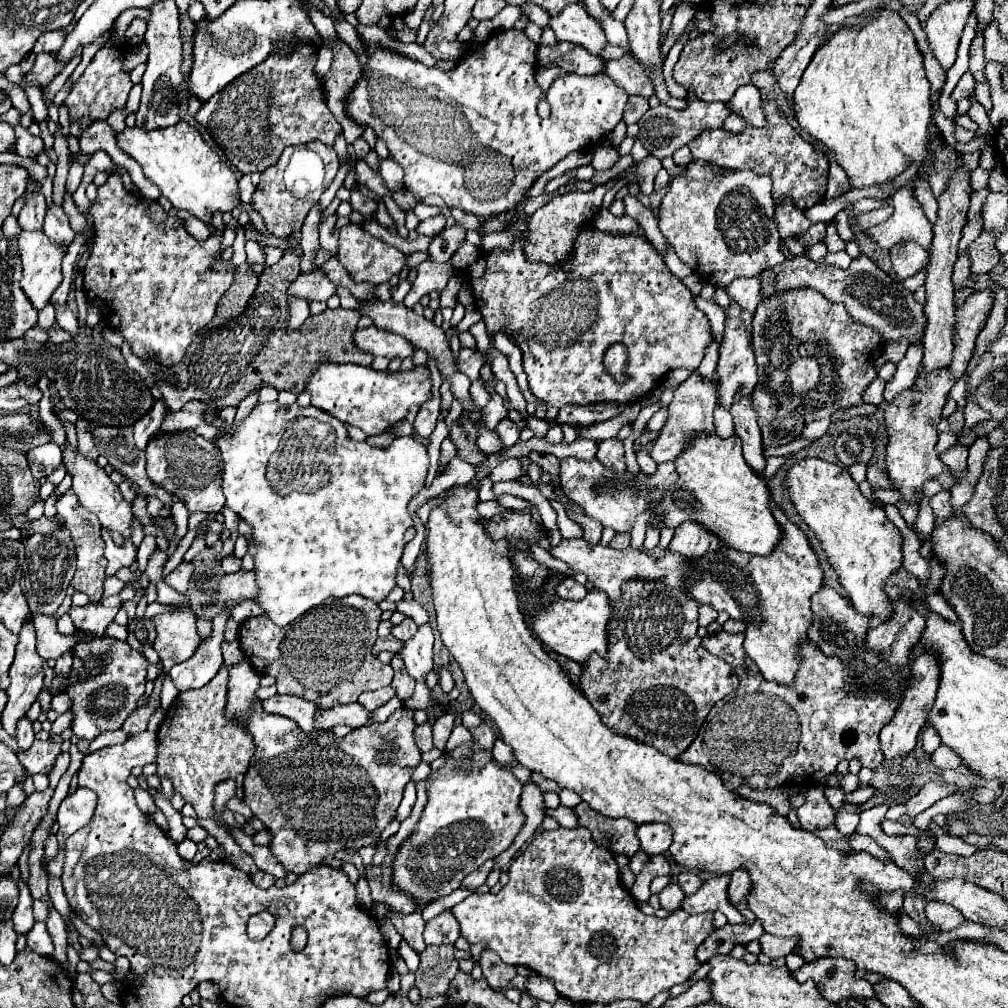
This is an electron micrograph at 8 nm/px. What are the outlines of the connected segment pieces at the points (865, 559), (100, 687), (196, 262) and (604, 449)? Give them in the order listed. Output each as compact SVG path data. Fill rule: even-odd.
M805 458L789 466L785 484L797 514L821 540L829 562L837 570L839 582L853 606L861 614L877 614L879 618L887 620L891 614L891 604L883 586L891 572L901 566L903 538L887 518L885 510L861 494L847 468L821 458Z
M77 630L79 642L71 648L73 652L73 668L67 686L67 696L71 698L69 712L73 714L71 730L77 738L93 740L95 736L107 730L119 730L121 724L129 718L129 714L137 708L139 698L145 694L145 674L149 660L133 650L127 642L109 636L87 636L85 632ZM85 662L101 662L101 672L91 674L87 672L85 680L79 678L79 672L85 670Z
M111 174L99 188L91 214L95 220L95 242L83 270L83 290L87 300L101 310L105 324L125 338L135 356L159 358L165 366L179 364L199 330L215 316L221 296L233 284L233 264L219 260L223 232L215 230L207 240L197 240L185 230L185 222L163 212L159 202L127 192L119 174Z
M609 438L599 442L599 450L597 450L597 460L603 462L605 466L623 472L625 470L625 450L623 450L623 442L619 438Z

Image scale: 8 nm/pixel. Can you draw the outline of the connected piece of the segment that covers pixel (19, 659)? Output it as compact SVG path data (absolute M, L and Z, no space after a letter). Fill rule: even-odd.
M25 622L19 632L19 644L15 652L15 660L9 670L11 686L7 690L9 702L1 716L5 730L15 736L15 724L29 706L35 702L39 690L43 688L43 658L35 648L35 626L33 622Z

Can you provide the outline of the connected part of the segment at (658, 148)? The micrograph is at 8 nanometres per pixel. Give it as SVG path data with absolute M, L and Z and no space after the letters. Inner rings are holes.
M693 100L689 102L687 110L673 110L665 104L659 104L657 108L649 108L643 118L639 120L639 140L643 142L643 146L649 150L651 156L657 158L665 158L665 156L673 156L673 152L685 144L689 144L695 136L699 136L705 130L717 130L723 126L723 122L727 120L727 116L731 114L731 108L727 102L703 102L703 100Z

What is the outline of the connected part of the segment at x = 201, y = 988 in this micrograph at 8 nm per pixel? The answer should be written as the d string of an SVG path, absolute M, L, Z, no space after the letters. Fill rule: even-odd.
M210 981L201 982L197 986L197 990L201 998L205 998L211 1001L216 1001L220 995L218 985Z

